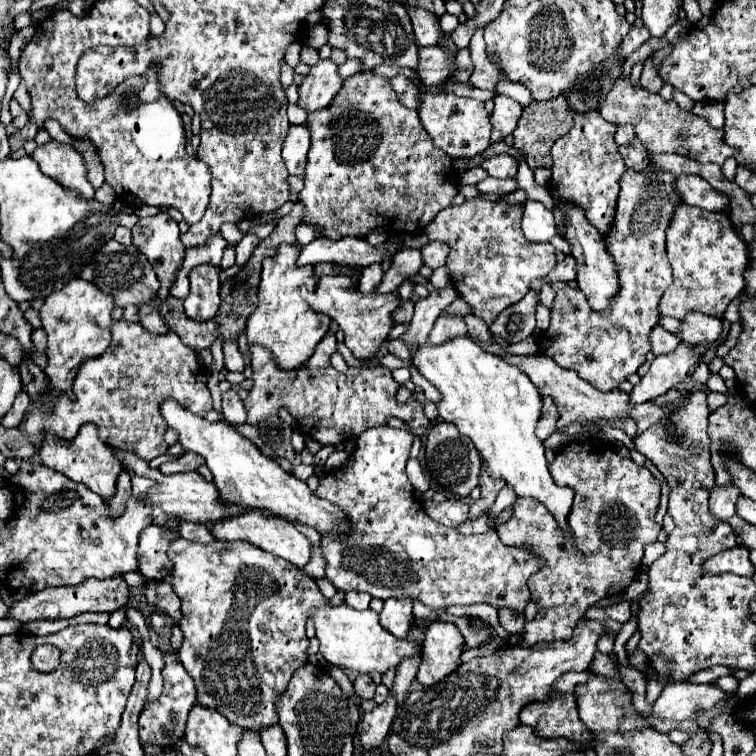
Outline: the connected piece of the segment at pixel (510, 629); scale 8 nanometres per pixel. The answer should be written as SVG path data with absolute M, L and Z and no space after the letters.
M503 608L498 610L498 615L500 616L498 617L500 625L507 633L509 633L509 636L519 634L524 631L526 620L523 613L520 613L519 616L517 612L514 612L508 608Z

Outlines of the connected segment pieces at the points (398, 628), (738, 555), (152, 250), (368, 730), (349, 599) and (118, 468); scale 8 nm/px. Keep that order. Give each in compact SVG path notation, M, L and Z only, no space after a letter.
M387 599L383 603L383 611L379 613L383 627L399 639L407 637L411 629L411 617L413 617L411 607L413 607L411 599Z
M741 545L727 549L711 559L707 559L703 563L703 571L711 573L711 575L719 575L719 573L735 573L735 575L743 575L743 577L751 577L751 571L755 571L753 563L749 561L749 551Z
M165 213L145 217L137 221L137 225L131 229L131 235L133 245L149 259L161 281L157 297L165 299L185 259L185 247L179 239L177 221Z
M389 693L381 705L377 705L373 711L363 715L359 741L365 749L375 749L385 741L385 737L391 729L395 711L397 711L397 699L393 693Z
M350 591L345 593L345 603L361 611L367 609L373 597L367 593Z
M83 425L73 441L63 441L57 437L45 437L41 441L41 451L39 451L41 463L65 473L69 479L87 485L91 491L99 493L103 499L115 493L115 481L117 475L123 471L123 463L115 457L113 449L99 439L99 429L95 425Z

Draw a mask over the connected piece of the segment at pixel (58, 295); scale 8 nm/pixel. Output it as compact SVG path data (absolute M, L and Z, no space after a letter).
M71 279L61 291L51 293L41 311L41 323L47 333L47 357L49 365L45 369L45 375L53 389L61 393L71 393L73 379L79 371L79 367L93 357L99 357L105 353L105 349L111 345L111 311L115 309L115 303L109 295L99 291L91 281L85 279Z

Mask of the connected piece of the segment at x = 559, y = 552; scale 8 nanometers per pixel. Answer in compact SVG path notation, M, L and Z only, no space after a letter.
M601 439L569 443L557 451L557 457L549 465L549 471L557 485L567 485L575 491L575 501L567 517L569 531L563 531L545 506L531 497L518 498L513 503L513 517L497 527L499 539L505 545L523 545L523 541L531 543L533 551L547 561L547 567L543 571L537 571L529 579L531 599L537 603L539 611L537 617L525 625L525 637L519 647L533 647L541 641L571 639L577 621L593 603L629 587L629 583L639 573L645 545L657 541L657 535L661 531L661 525L655 521L661 497L661 481L655 479L647 467L637 465L629 457L621 457L617 449L611 449L609 443Z

